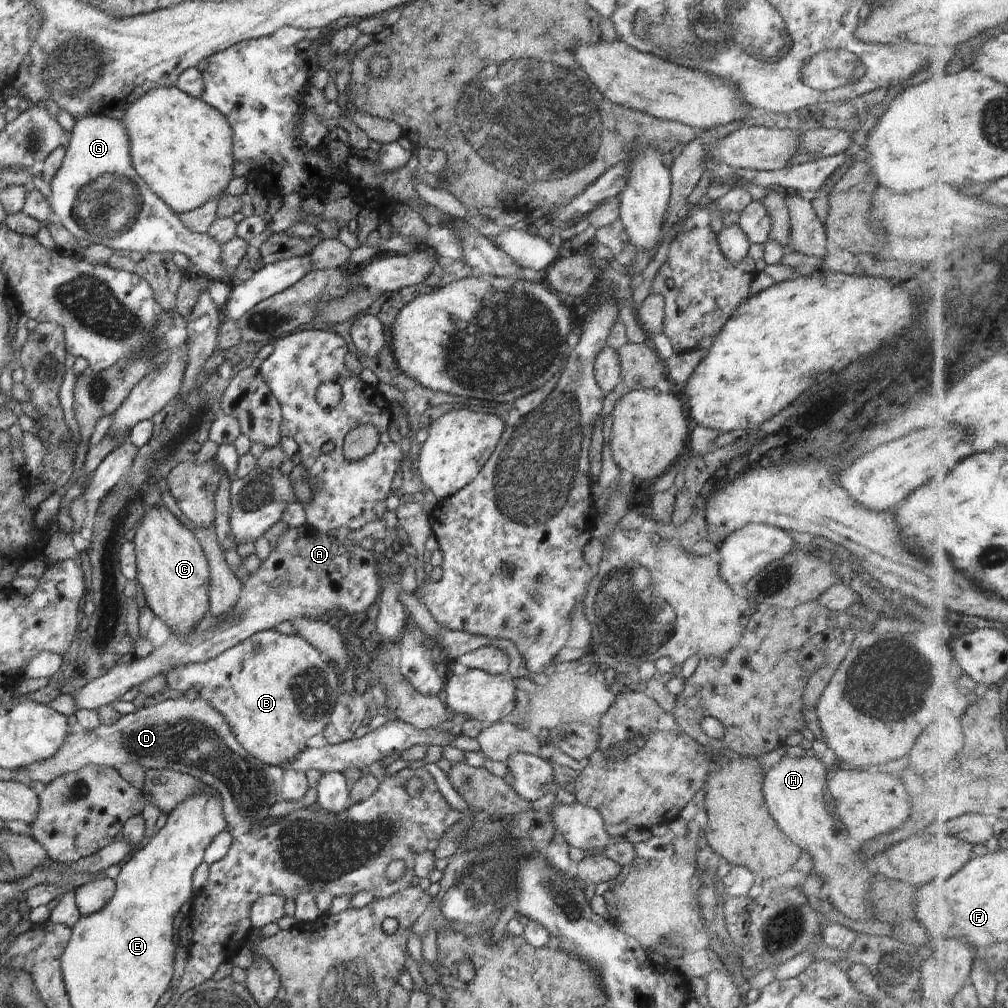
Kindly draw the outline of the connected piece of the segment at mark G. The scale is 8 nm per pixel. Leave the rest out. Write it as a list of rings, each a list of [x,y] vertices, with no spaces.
[[[89,114],[84,115],[82,118],[76,119],[75,124],[71,130],[70,143],[65,150],[65,157],[63,158],[60,168],[56,171],[56,174],[48,180],[50,188],[52,189],[52,197],[50,200],[51,209],[55,216],[55,220],[60,221],[64,228],[75,236],[78,240],[88,240],[91,243],[100,243],[105,247],[110,247],[115,252],[136,251],[139,253],[161,253],[162,251],[170,251],[171,253],[183,252],[188,256],[192,262],[192,268],[197,270],[202,277],[205,277],[208,281],[225,281],[234,284],[235,279],[233,272],[223,263],[222,258],[222,244],[220,244],[214,237],[208,234],[202,234],[188,230],[187,226],[178,218],[178,215],[161,199],[156,196],[150,190],[150,187],[146,184],[146,181],[134,170],[132,164],[132,157],[130,152],[130,141],[128,138],[127,130],[125,126],[118,119],[108,117],[106,114]]]

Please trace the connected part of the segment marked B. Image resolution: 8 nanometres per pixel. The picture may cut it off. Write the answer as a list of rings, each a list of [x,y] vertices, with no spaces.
[[[273,629],[267,631],[260,631],[233,646],[231,649],[225,650],[222,654],[219,654],[215,659],[210,659],[205,663],[186,663],[183,665],[175,666],[171,668],[165,674],[166,682],[171,689],[178,690],[178,692],[186,692],[190,688],[198,690],[199,697],[207,700],[220,714],[224,717],[224,720],[228,723],[229,729],[232,730],[232,734],[236,737],[236,740],[254,757],[261,760],[265,765],[281,766],[285,763],[291,763],[296,760],[305,750],[308,748],[306,741],[315,737],[318,733],[322,733],[328,726],[331,719],[334,705],[337,703],[337,698],[341,695],[338,694],[338,676],[334,672],[334,668],[330,666],[328,659],[315,647],[312,646],[305,638],[300,635],[285,635],[279,633]]]

